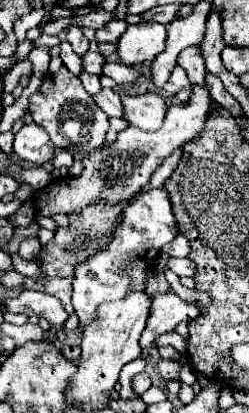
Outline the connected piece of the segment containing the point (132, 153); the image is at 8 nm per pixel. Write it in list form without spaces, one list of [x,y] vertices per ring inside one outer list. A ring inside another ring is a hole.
[[[204,86],[192,88],[192,98],[188,100],[188,104],[172,106],[166,110],[166,118],[160,130],[144,132],[138,128],[126,128],[118,134],[116,142],[96,148],[94,152],[88,152],[84,156],[84,170],[80,176],[52,180],[46,188],[34,192],[32,204],[36,216],[54,216],[54,214],[68,216],[72,212],[80,212],[86,206],[98,204],[100,200],[104,200],[110,206],[130,200],[150,182],[154,170],[162,164],[166,156],[170,156],[170,152],[174,152],[178,146],[184,146],[194,136],[198,136],[198,130],[204,128],[210,102],[212,98],[208,96],[208,90]]]

